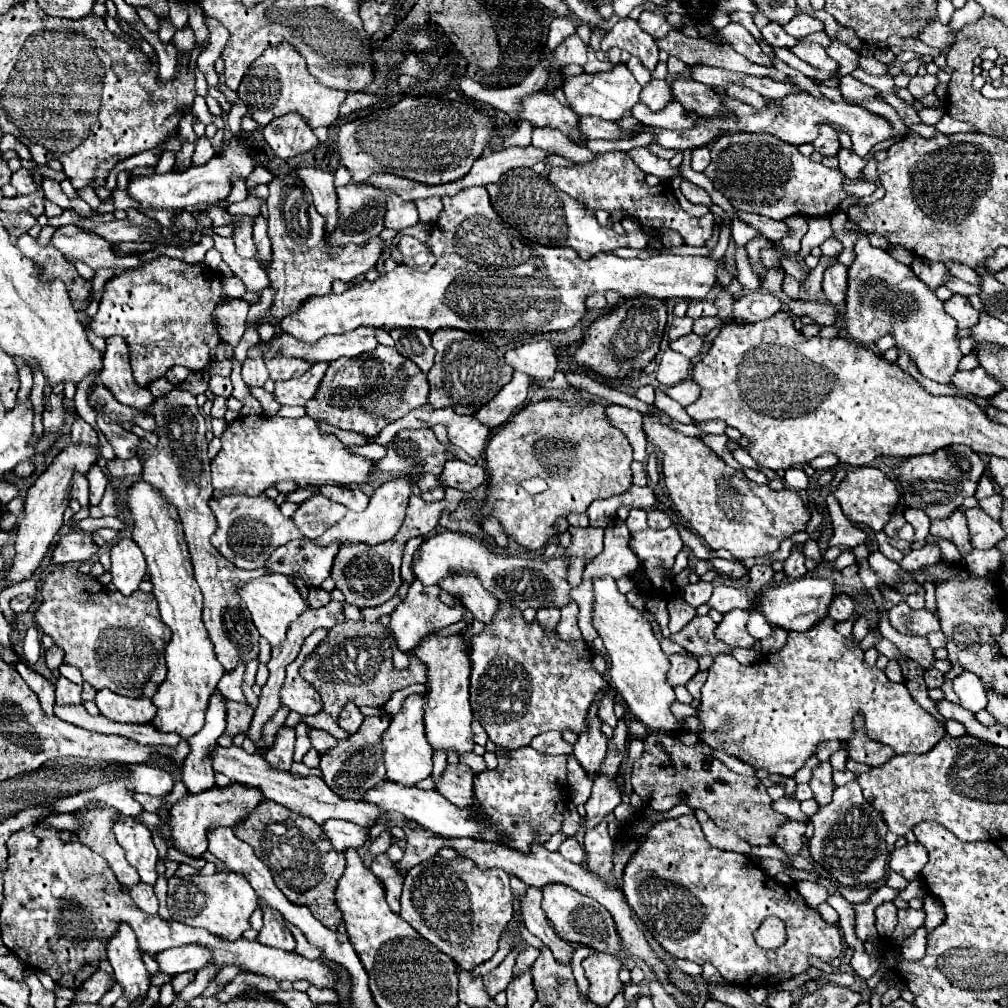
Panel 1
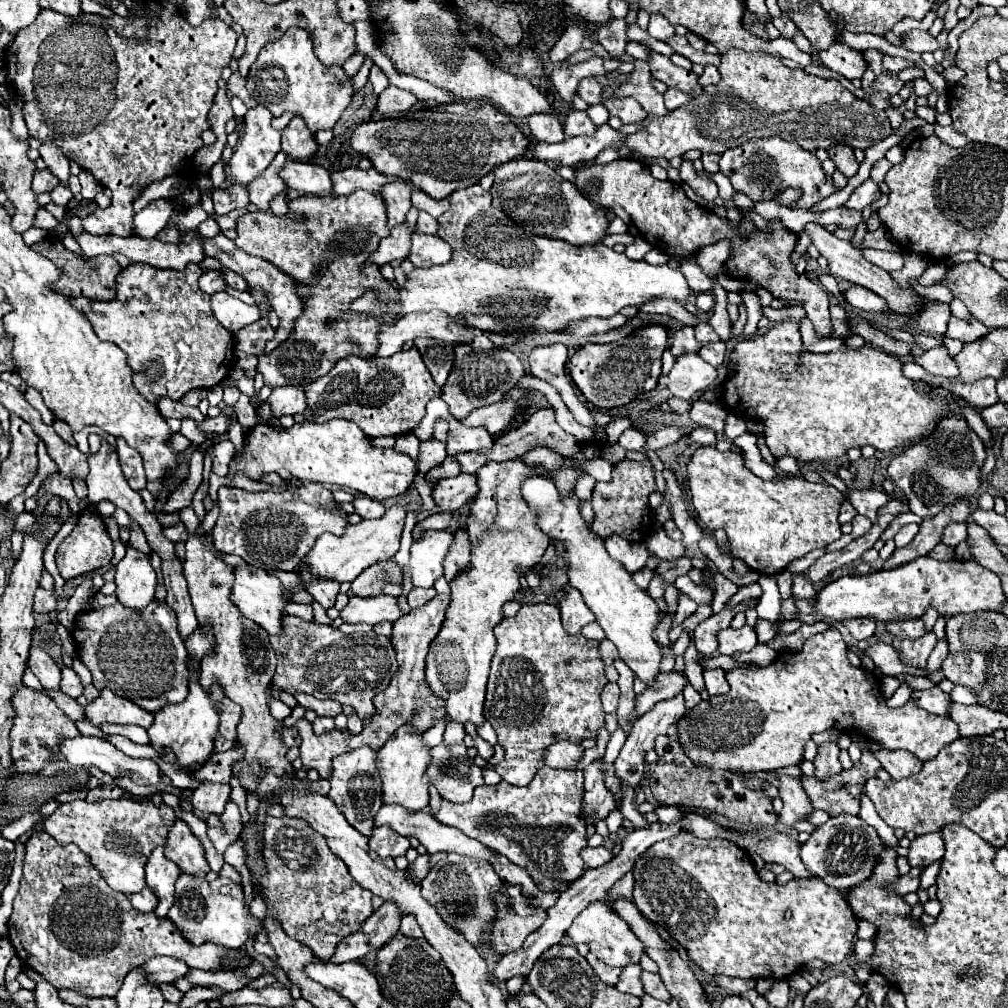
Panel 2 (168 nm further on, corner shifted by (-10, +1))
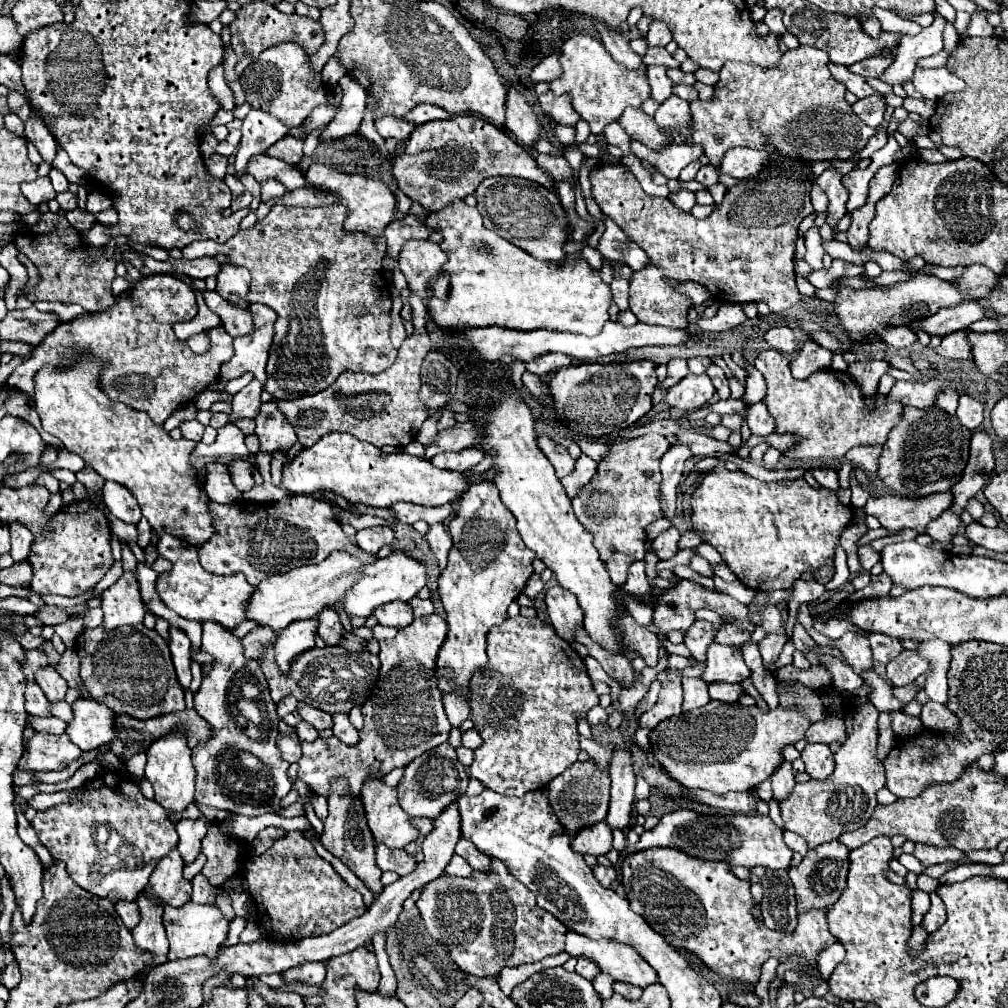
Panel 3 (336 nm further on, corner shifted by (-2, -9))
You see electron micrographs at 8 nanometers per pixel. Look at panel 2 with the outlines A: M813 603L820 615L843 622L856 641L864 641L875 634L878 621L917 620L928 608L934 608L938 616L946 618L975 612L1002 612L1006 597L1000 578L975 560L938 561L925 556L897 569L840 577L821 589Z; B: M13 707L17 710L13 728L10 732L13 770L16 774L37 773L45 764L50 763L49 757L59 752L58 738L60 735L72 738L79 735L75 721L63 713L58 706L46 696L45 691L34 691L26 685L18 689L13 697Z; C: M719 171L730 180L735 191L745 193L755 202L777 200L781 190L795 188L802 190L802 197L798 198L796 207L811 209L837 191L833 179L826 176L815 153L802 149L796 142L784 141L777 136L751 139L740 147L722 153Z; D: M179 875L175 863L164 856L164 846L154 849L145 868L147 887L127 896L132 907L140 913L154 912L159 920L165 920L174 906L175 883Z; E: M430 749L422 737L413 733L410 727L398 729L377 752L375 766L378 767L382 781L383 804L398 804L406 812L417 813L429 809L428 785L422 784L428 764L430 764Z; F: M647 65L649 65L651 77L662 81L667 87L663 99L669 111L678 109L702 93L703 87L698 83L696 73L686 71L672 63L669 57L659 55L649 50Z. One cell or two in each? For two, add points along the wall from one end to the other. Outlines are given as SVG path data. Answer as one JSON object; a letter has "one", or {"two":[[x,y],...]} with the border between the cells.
{"A":{"two":[[843,622],[847,619],[855,618],[872,619],[875,622]]},"B":"one","C":"one","D":{"two":[[147,887],[157,898],[154,911]]},"E":"one","F":{"two":[[667,88],[677,88],[687,92],[692,98]]}}

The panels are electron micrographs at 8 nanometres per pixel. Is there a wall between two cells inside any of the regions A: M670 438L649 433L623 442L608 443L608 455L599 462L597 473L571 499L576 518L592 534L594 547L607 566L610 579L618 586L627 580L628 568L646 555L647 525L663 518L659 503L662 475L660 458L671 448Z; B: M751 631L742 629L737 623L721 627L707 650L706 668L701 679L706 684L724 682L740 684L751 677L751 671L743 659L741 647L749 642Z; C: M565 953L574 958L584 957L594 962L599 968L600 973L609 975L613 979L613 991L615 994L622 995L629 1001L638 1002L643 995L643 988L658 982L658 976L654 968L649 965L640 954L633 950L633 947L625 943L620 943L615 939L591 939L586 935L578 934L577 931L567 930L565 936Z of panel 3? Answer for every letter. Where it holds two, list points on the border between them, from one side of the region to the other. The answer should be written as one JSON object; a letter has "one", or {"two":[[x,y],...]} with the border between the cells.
{"A":"one","B":{"two":[[715,641],[728,644],[740,647]]},"C":{"two":[[615,982],[631,983],[642,988]]}}

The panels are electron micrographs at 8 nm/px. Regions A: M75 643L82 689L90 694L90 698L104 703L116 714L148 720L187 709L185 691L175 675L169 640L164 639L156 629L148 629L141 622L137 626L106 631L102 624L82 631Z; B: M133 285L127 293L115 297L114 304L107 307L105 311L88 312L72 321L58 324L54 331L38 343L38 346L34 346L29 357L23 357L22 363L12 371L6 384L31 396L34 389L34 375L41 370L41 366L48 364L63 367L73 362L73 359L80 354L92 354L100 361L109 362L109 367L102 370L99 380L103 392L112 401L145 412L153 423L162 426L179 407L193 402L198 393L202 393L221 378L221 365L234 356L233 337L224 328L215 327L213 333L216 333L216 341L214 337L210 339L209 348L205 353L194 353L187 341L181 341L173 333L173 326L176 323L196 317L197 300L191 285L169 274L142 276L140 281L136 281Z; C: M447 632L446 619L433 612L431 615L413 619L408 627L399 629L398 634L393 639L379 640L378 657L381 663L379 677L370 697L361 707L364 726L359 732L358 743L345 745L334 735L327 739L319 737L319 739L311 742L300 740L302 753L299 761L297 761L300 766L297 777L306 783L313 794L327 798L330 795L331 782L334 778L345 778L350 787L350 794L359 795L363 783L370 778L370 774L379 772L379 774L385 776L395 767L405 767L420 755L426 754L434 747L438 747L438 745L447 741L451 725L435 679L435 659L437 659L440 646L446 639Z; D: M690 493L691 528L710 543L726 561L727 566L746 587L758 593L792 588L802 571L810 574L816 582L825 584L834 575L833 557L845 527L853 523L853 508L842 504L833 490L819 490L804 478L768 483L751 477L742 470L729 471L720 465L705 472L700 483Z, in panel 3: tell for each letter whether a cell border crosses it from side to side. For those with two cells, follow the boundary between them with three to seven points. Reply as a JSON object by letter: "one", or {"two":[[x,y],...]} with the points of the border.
{"A":"one","B":"one","C":"one","D":"one"}

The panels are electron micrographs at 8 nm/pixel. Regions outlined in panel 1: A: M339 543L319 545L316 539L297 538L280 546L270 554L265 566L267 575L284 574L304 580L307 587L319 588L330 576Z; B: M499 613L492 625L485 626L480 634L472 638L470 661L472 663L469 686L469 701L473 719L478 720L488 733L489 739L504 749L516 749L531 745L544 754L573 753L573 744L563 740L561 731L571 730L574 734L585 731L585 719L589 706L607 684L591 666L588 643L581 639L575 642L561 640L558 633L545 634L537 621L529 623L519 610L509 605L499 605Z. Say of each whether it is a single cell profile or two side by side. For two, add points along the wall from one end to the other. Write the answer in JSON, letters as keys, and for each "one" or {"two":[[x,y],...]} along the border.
{"A":"one","B":{"two":[[560,731],[541,731],[529,742],[530,744]]}}

